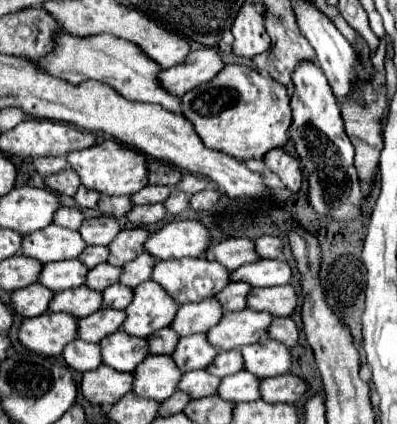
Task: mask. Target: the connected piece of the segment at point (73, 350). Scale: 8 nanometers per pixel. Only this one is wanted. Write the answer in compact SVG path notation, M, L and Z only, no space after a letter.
M77 339L75 343L69 343L63 351L63 361L75 369L75 371L89 371L89 369L97 369L101 365L101 347L97 347L97 343L85 343L81 339Z

